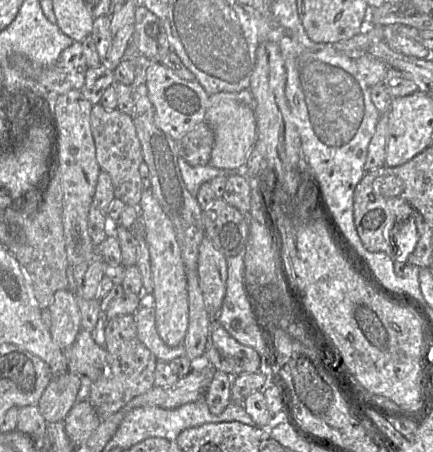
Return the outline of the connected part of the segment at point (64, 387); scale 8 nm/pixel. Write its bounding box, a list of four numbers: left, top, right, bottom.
[38,371,81,423]

